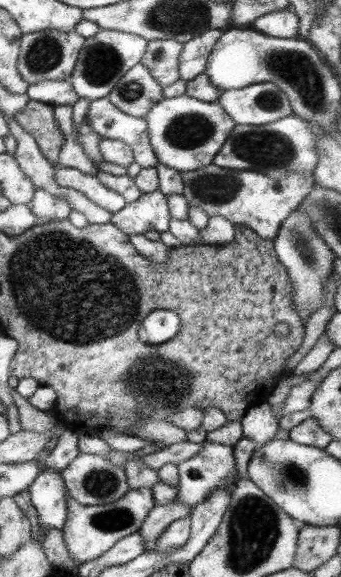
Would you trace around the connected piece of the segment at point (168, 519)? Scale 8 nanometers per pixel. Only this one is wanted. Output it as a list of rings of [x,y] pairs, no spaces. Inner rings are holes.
[[[176,499],[164,505],[155,505],[146,516],[142,526],[137,531],[140,537],[144,539],[144,551],[154,550],[156,539],[166,528],[176,520],[191,515],[191,506],[184,505]]]

